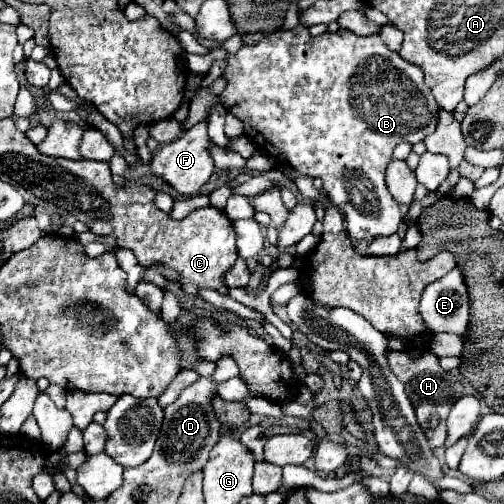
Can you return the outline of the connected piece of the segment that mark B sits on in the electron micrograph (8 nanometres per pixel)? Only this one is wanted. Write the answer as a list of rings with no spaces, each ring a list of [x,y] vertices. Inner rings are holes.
[[[298,24],[296,28],[292,30],[276,30],[268,36],[264,36],[262,40],[254,42],[254,44],[242,44],[242,48],[232,56],[228,54],[226,58],[226,68],[222,72],[222,78],[226,80],[226,88],[224,92],[220,94],[220,100],[222,100],[222,106],[234,114],[236,118],[240,118],[244,122],[244,130],[246,130],[246,136],[248,140],[256,146],[256,150],[260,152],[266,152],[270,154],[276,162],[282,162],[282,164],[290,164],[292,168],[296,168],[298,172],[302,174],[308,174],[308,176],[314,176],[314,178],[320,178],[324,182],[324,190],[328,192],[330,196],[330,202],[334,206],[338,206],[346,218],[346,230],[350,234],[350,238],[354,240],[364,240],[364,238],[380,238],[380,236],[390,236],[390,234],[396,234],[398,232],[398,226],[402,224],[402,218],[400,218],[400,206],[398,202],[390,196],[386,184],[384,184],[384,170],[386,170],[386,164],[392,160],[392,150],[400,144],[400,142],[408,142],[408,144],[416,144],[416,142],[422,142],[430,132],[436,130],[438,126],[438,114],[440,114],[440,106],[438,102],[434,100],[434,96],[430,94],[430,88],[428,84],[424,82],[424,72],[406,62],[400,54],[392,52],[380,36],[368,36],[368,38],[360,38],[360,36],[354,36],[350,30],[338,30],[338,32],[324,32],[320,36],[310,36],[308,28]]]

